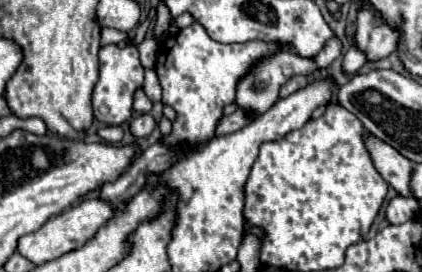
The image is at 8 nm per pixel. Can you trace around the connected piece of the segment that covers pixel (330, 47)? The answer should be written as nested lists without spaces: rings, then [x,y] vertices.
[[[333,38],[315,58],[303,58],[303,56],[297,56],[295,52],[291,50],[279,50],[275,52],[273,56],[269,58],[263,58],[263,60],[257,60],[249,72],[239,80],[237,84],[237,98],[235,98],[235,104],[247,112],[247,116],[261,116],[265,114],[273,104],[277,104],[279,100],[279,90],[281,86],[291,78],[291,76],[297,76],[297,74],[303,74],[303,76],[309,76],[321,68],[327,68],[337,56],[341,54],[341,42],[337,38]]]

